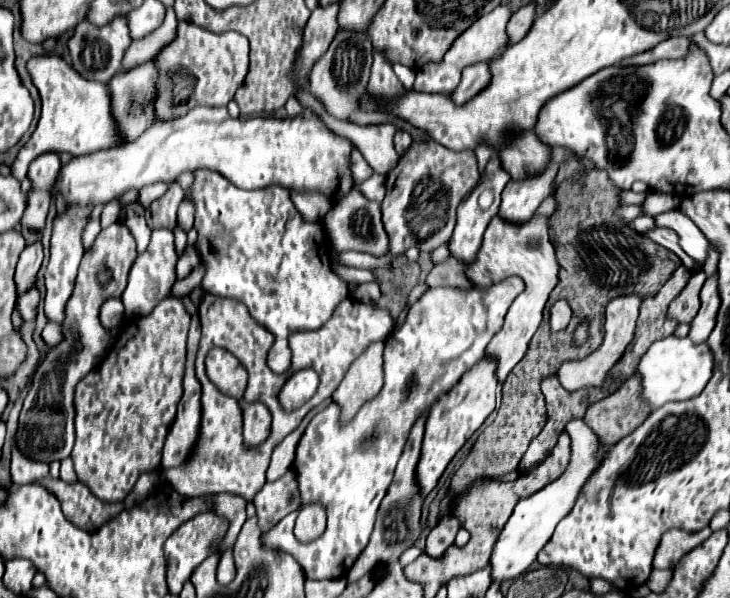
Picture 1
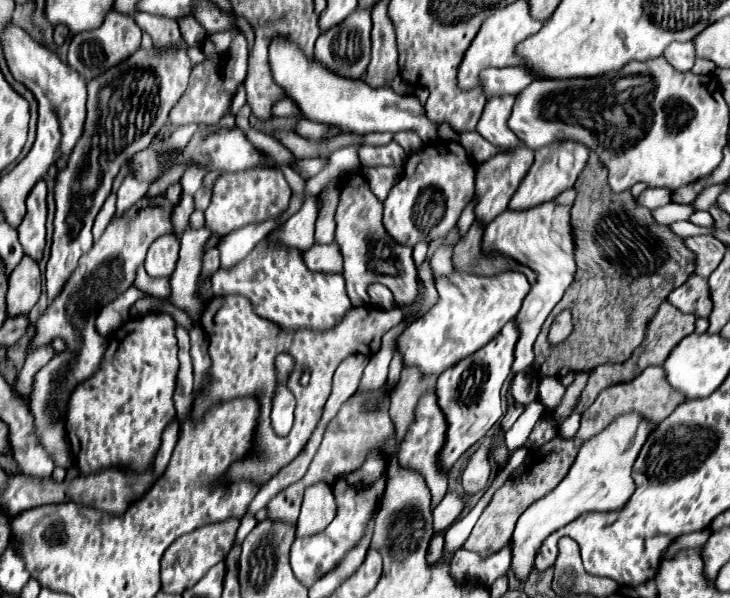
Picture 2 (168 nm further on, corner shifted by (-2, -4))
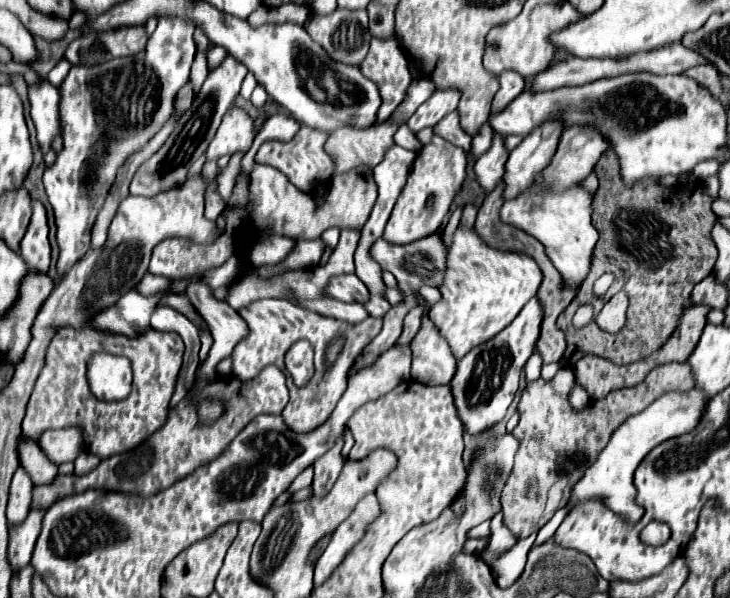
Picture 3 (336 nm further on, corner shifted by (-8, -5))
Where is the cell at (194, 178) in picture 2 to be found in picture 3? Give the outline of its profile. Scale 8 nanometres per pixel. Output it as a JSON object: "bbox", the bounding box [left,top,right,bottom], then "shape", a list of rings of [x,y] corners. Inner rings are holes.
{"bbox":[208,106,254,160],"shape":[[[230,106],[228,112],[222,118],[222,124],[214,136],[214,140],[208,146],[208,160],[220,158],[224,154],[234,154],[238,150],[246,152],[252,146],[254,134],[252,134],[252,118],[246,114],[246,110],[238,106]]]}

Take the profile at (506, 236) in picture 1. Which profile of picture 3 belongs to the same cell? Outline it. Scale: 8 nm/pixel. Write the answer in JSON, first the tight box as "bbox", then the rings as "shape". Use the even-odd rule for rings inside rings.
{"bbox":[502,182,598,284],"shape":[[[532,182],[516,198],[506,200],[502,206],[502,220],[522,228],[526,234],[538,238],[546,246],[548,258],[564,276],[566,284],[580,284],[592,262],[592,250],[598,242],[598,232],[592,226],[592,202],[594,194],[588,192],[582,184],[576,184],[568,190],[542,190],[538,182]]]}

